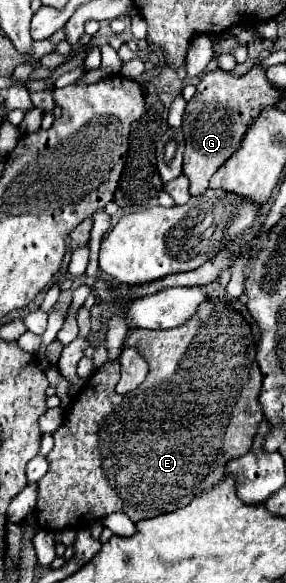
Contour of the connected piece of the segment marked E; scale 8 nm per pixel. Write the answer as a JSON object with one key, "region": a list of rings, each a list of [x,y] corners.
{"region":[[[208,300],[206,304],[200,306],[198,314],[190,318],[186,324],[166,330],[166,332],[154,332],[154,330],[140,330],[140,328],[130,328],[128,336],[124,340],[124,346],[134,346],[138,348],[140,354],[144,354],[144,360],[150,366],[148,378],[138,386],[138,390],[128,392],[128,394],[116,394],[115,387],[120,379],[119,357],[114,361],[107,361],[102,368],[98,368],[88,380],[86,386],[80,390],[80,394],[74,398],[70,408],[64,414],[62,426],[54,432],[54,448],[48,454],[48,472],[42,476],[38,482],[38,506],[36,506],[36,518],[38,526],[46,530],[64,530],[64,528],[84,528],[84,520],[102,520],[104,516],[112,512],[124,512],[130,516],[132,522],[152,518],[176,508],[186,506],[196,494],[210,490],[216,486],[220,480],[226,478],[226,464],[232,458],[238,458],[246,454],[252,448],[252,438],[256,434],[258,424],[264,420],[262,408],[258,404],[260,396],[260,386],[262,386],[262,374],[256,362],[256,344],[252,338],[250,324],[228,304],[228,302],[216,302]]]}

